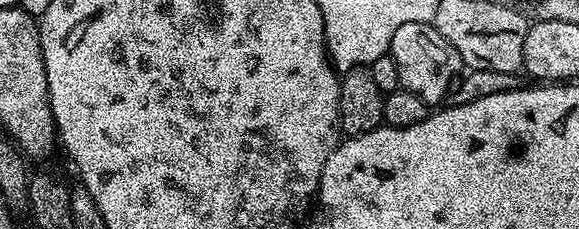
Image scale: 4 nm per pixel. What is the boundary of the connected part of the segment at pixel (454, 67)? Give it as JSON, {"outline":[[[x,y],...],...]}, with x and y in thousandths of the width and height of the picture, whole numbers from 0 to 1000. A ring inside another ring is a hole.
{"outline":[[[739,92],[696,100],[675,170],[670,245],[679,249],[682,293],[689,293],[693,384],[710,397],[710,415],[724,415],[724,432],[743,467],[760,463],[774,428],[800,301],[793,223],[786,223],[786,205],[779,205]]]}

